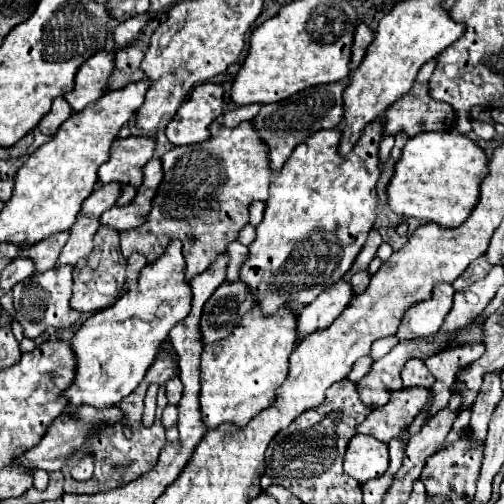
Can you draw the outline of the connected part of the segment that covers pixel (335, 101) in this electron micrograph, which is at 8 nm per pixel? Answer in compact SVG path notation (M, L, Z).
M347 79L337 81L337 83L325 83L317 87L309 87L305 91L299 91L297 95L281 101L281 103L271 103L263 105L261 113L253 119L257 133L261 139L269 145L269 165L273 171L279 171L283 163L289 159L291 151L307 139L311 133L321 131L321 129L331 129L341 123L343 117L343 91L347 89Z

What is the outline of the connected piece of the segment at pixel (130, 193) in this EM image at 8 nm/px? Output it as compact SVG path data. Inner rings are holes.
M131 135L117 139L111 147L111 159L99 169L99 183L119 181L123 185L117 205L129 205L143 181L143 167L153 157L155 139L147 135Z

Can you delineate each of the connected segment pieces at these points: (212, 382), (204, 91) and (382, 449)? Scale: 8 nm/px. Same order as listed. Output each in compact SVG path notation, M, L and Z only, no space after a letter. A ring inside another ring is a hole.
M255 305L245 313L241 325L233 333L213 345L205 345L201 355L201 413L207 429L231 421L235 425L247 425L261 409L273 403L277 387L289 373L289 355L299 343L297 313L281 307L273 315L263 315Z
M201 83L191 97L179 107L173 121L167 125L167 139L173 145L201 143L211 137L209 125L223 113L223 87L215 83Z
M353 435L345 459L343 469L347 475L357 479L359 483L365 483L369 479L381 477L385 469L389 467L389 447L369 435Z

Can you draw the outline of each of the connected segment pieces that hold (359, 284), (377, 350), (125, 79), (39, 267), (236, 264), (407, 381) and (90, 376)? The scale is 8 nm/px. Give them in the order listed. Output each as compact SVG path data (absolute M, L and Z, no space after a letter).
M365 269L365 271L359 271L359 273L355 273L355 275L351 277L353 293L355 293L355 295L363 293L363 291L365 291L365 287L369 285L369 279L371 279L371 275L369 275L369 271L367 271L367 269Z
M393 335L393 337L383 337L383 339L377 339L375 343L371 346L371 357L374 360L380 359L381 355L385 355L385 353L389 353L395 345L399 343L399 339Z
M139 41L137 45L129 43L127 47L117 51L117 65L109 79L109 89L119 89L119 87L125 87L127 83L135 83L145 77L145 73L139 67L145 57L143 47L145 45Z
M69 231L55 233L53 237L47 237L45 241L39 241L37 245L29 245L29 249L25 249L25 253L35 261L37 273L43 273L55 267L61 247L67 243L67 239L69 239Z
M233 241L229 247L227 247L227 253L229 253L229 267L227 267L227 279L235 279L239 277L239 269L241 269L241 263L245 263L245 257L247 257L247 247L241 245L239 241Z
M413 359L413 361L409 361L405 365L405 369L401 371L401 379L403 379L403 387L419 385L419 387L427 387L429 389L435 383L435 377L425 367L425 363L417 361L417 359Z
M171 241L165 253L161 255L161 259L145 265L135 289L129 289L127 293L123 293L111 307L91 315L73 337L71 347L77 355L77 373L75 373L73 385L63 393L69 399L69 409L75 411L77 405L83 405L83 403L93 405L97 409L113 407L123 397L127 397L143 381L147 369L155 361L155 355L161 343L169 339L169 329L177 325L181 319L185 319L185 315L189 315L189 309L191 309L191 287L189 287L189 281L185 281L183 243Z

